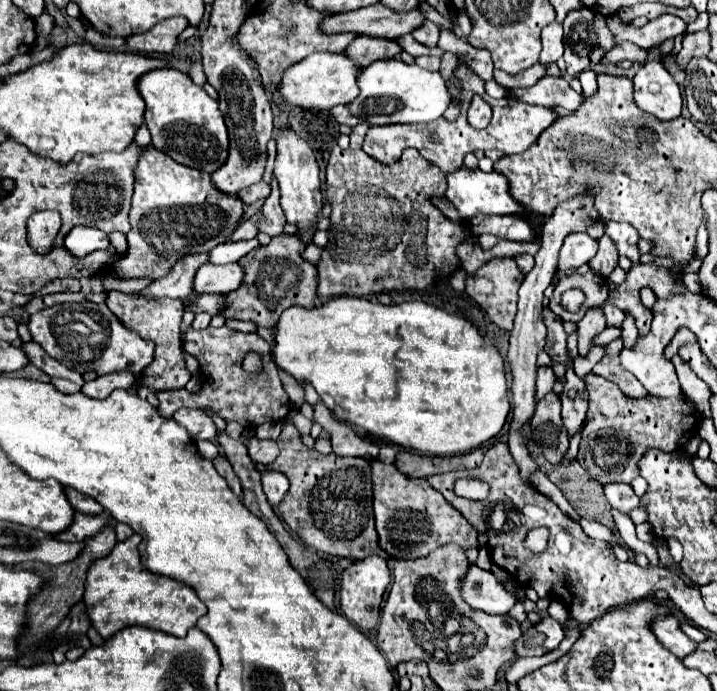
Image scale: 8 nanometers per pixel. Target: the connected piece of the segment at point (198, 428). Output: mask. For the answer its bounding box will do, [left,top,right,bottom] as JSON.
[174,409,216,441]

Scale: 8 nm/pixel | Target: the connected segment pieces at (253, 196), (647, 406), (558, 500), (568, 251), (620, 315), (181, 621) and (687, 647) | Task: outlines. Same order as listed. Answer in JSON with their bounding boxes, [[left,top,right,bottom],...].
[[238,181,270,205],[576,373,698,485],[532,471,581,523],[558,233,598,279],[603,303,625,327],[82,535,204,639],[652,615,696,657]]

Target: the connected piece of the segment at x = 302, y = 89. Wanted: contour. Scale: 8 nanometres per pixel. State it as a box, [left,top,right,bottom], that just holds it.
[276,53,360,109]

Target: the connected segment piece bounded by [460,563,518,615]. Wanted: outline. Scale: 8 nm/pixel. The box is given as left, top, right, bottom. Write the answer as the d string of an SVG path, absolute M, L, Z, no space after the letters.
M474 563L464 575L464 581L460 581L460 595L468 601L468 605L472 605L472 609L492 615L504 615L514 603L518 603L518 599L508 593L490 571L480 569Z

